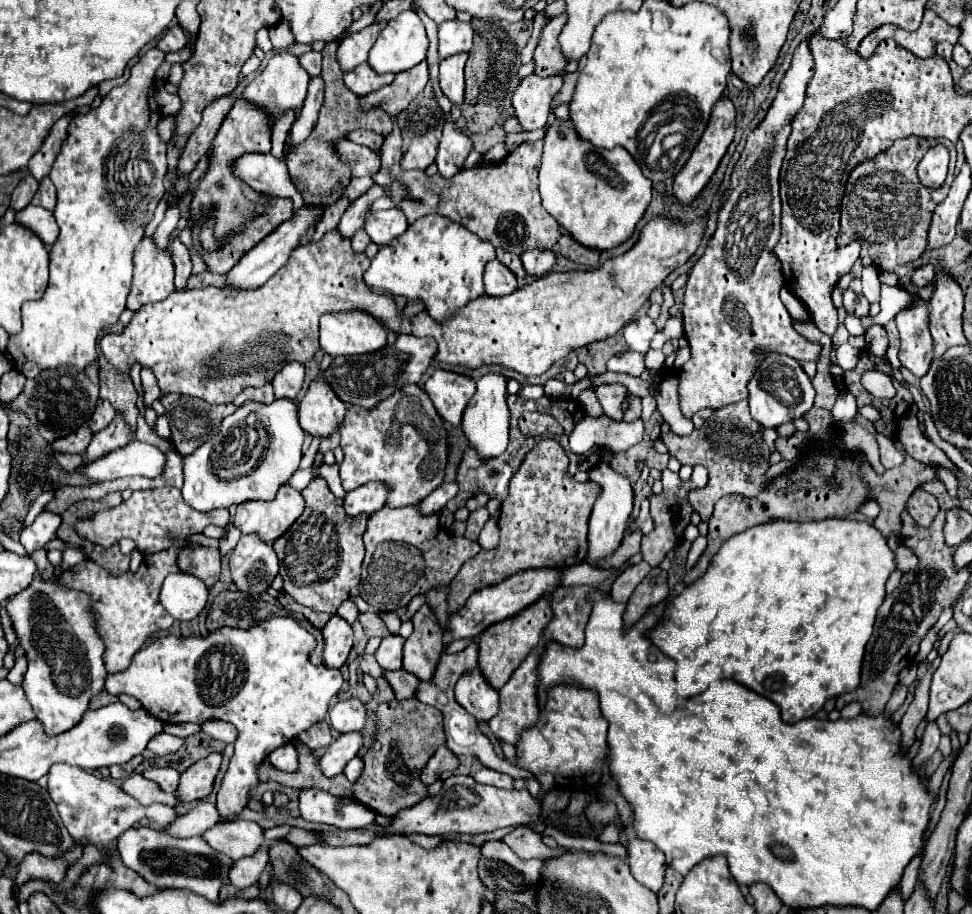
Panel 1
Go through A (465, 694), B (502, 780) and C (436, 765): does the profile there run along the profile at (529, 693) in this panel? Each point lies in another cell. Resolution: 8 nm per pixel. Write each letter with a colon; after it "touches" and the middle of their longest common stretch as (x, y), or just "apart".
A: touches (498, 707)
B: apart
C: apart

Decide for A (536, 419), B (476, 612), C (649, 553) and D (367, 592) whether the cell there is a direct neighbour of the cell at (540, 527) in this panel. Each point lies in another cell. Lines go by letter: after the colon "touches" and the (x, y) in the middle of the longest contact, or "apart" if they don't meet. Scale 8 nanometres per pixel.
A: touches (548, 436)
B: touches (500, 582)
C: apart
D: touches (463, 564)

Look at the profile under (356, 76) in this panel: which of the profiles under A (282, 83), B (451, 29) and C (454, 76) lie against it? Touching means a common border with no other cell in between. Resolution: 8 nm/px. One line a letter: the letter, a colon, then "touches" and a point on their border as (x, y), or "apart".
A: apart
B: apart
C: apart

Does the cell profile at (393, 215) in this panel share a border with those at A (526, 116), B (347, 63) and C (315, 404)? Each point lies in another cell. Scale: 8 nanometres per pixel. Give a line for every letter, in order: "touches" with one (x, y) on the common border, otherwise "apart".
A: apart
B: apart
C: apart

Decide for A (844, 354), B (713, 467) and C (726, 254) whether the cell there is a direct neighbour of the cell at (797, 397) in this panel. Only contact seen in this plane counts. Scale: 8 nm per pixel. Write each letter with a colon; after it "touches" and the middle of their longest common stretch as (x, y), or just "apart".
A: apart
B: touches (750, 412)
C: touches (760, 361)

